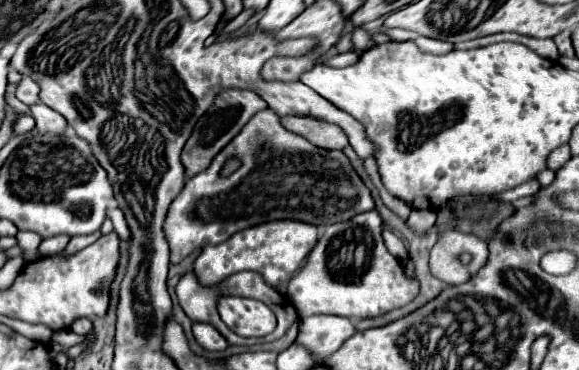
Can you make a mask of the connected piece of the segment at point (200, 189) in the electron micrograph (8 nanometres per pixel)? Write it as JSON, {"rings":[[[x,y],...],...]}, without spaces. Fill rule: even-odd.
{"rings":[[[265,109],[253,115],[253,119],[239,131],[239,135],[225,149],[221,149],[217,157],[213,157],[213,163],[205,171],[197,173],[193,179],[187,179],[177,199],[173,199],[173,205],[169,205],[163,231],[171,247],[171,263],[179,263],[195,249],[227,241],[233,233],[253,227],[257,223],[273,219],[297,219],[319,227],[327,227],[333,223],[349,221],[355,215],[371,209],[375,209],[371,191],[365,187],[365,183],[361,181],[361,177],[357,175],[343,151],[327,151],[311,145],[301,135],[287,131],[275,113],[271,109]],[[229,157],[239,157],[243,165],[233,175],[219,177],[221,167]]]}

